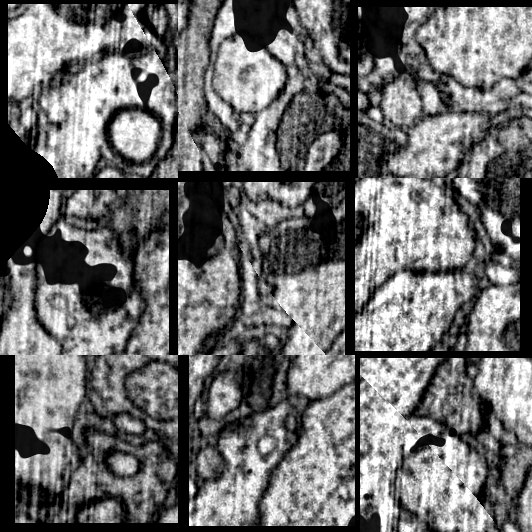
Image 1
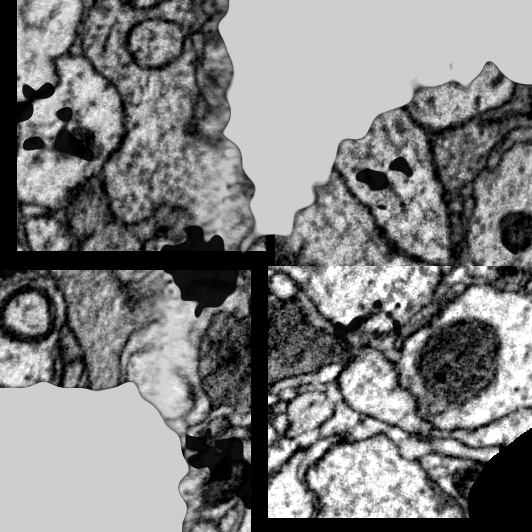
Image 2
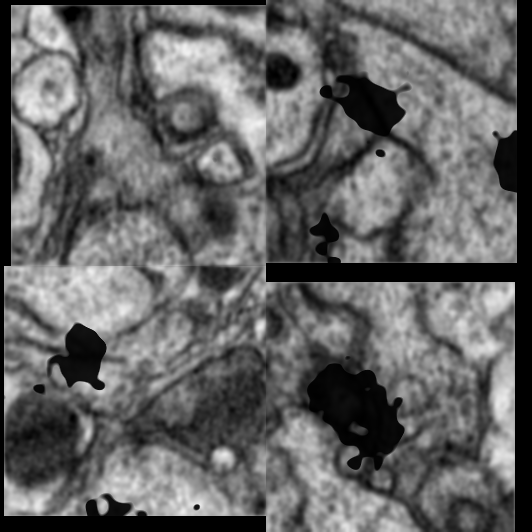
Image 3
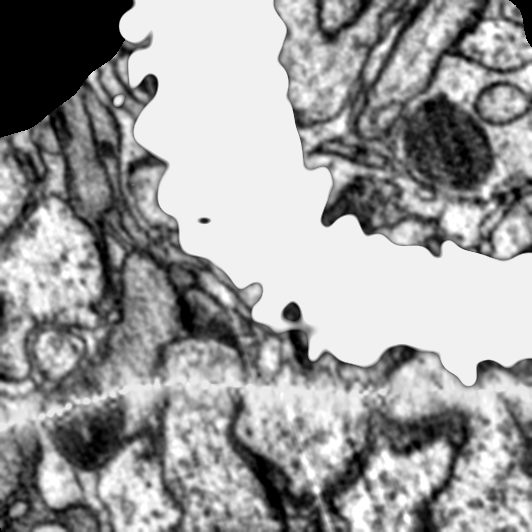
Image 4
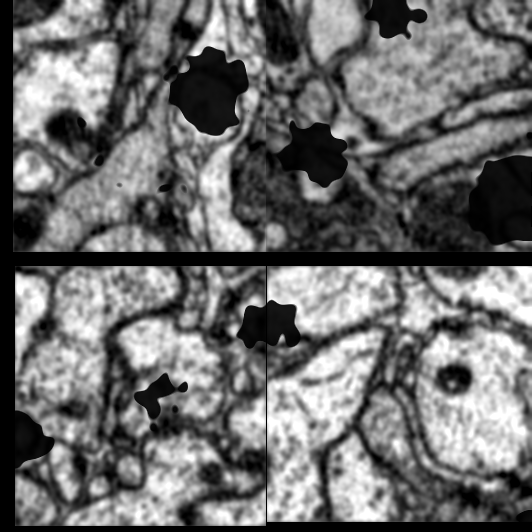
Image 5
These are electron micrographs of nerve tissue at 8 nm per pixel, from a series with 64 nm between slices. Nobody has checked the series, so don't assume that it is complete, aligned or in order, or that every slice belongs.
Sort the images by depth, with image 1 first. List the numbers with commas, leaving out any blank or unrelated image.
1, 2, 3, 5, 4

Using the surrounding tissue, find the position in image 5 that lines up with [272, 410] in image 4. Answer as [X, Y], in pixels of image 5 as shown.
[149, 346]

